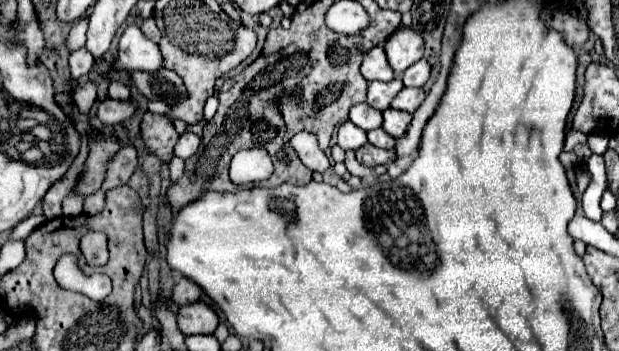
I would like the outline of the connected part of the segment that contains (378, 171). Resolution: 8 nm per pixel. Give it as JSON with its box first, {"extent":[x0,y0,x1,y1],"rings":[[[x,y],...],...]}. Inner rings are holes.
{"extent":[344,150,387,178],"rings":[[[346,150],[346,160],[344,160],[344,164],[346,164],[346,168],[348,168],[348,172],[350,172],[352,176],[360,176],[360,178],[364,178],[364,176],[379,176],[387,173],[386,165],[381,165],[377,168],[366,168],[366,166],[362,166],[362,164],[354,158],[354,150]]]}

